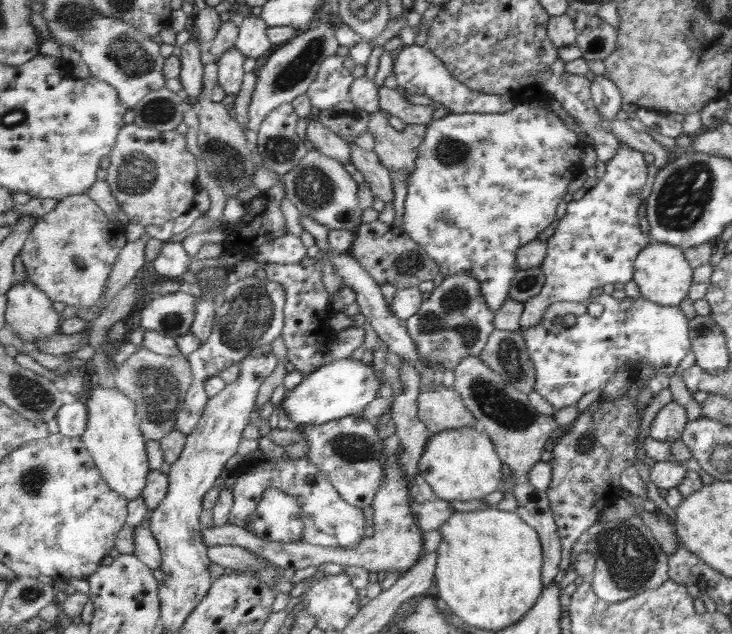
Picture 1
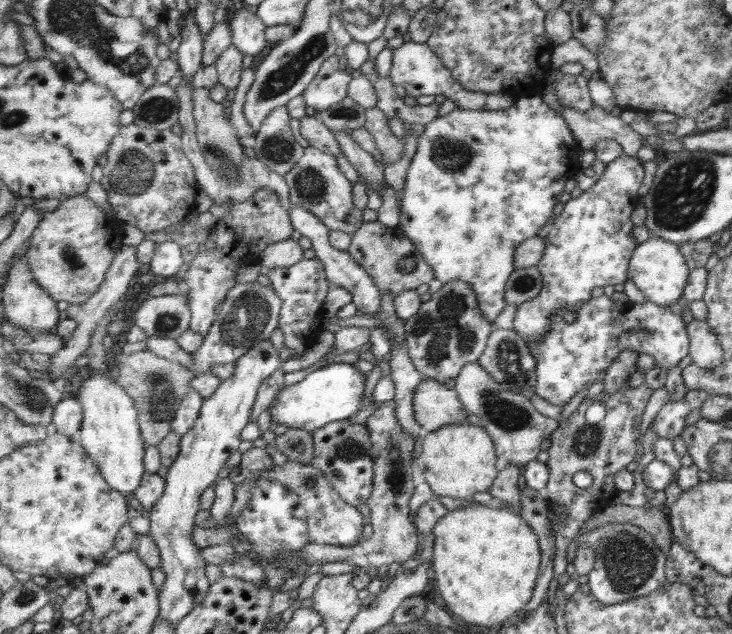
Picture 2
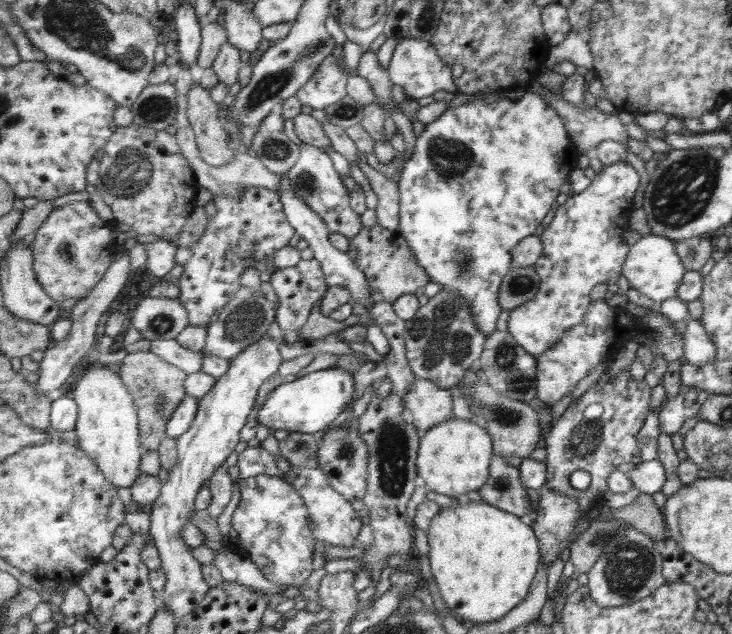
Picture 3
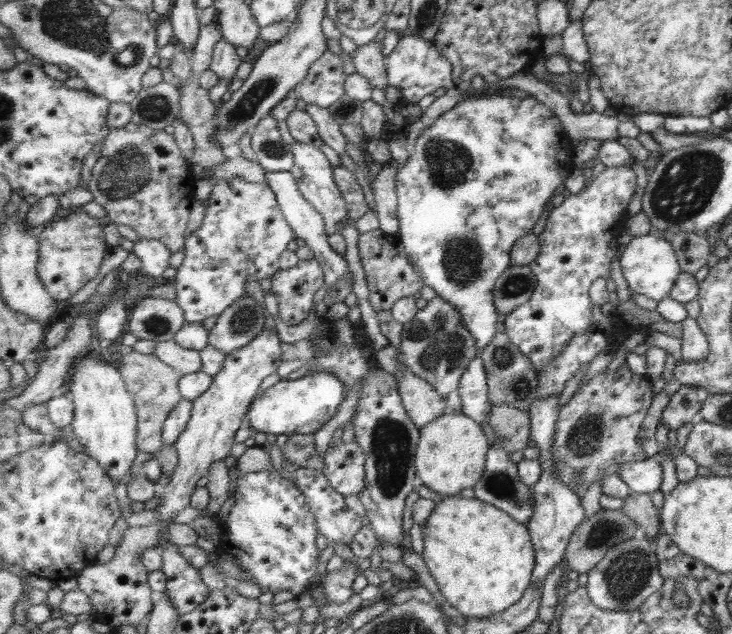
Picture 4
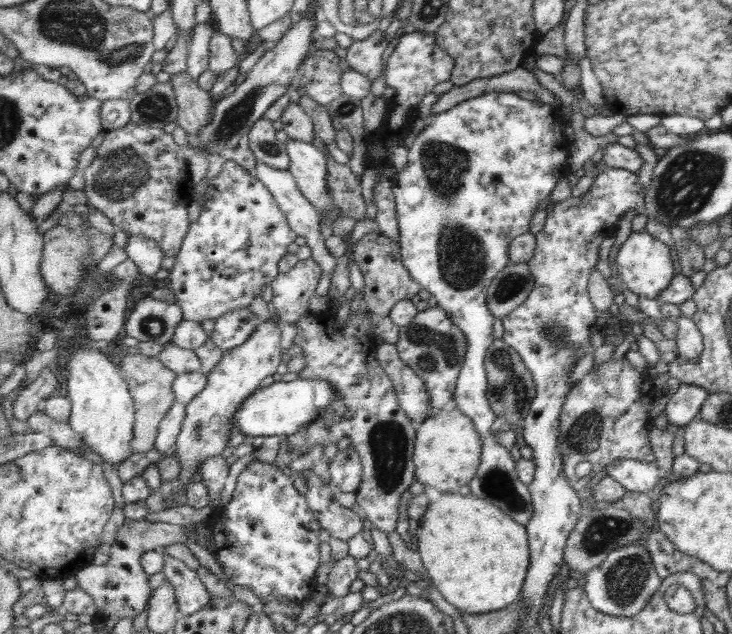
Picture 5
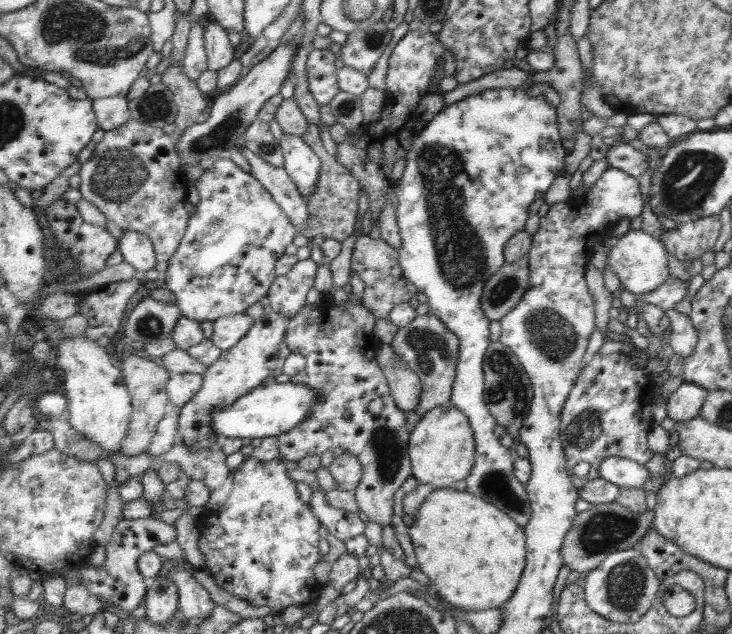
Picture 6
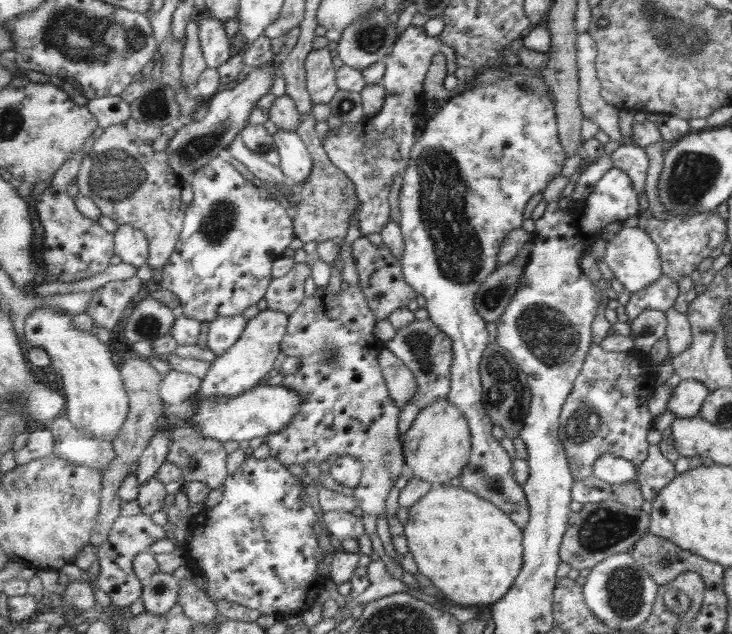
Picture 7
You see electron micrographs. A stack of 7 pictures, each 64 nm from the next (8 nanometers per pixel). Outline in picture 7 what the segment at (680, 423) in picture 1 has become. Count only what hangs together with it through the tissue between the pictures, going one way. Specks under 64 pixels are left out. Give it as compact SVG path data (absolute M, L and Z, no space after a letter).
M685 378L673 388L667 408L675 418L693 418L699 414L699 408L707 396L709 396L709 390L703 388L703 384L699 384L697 380Z

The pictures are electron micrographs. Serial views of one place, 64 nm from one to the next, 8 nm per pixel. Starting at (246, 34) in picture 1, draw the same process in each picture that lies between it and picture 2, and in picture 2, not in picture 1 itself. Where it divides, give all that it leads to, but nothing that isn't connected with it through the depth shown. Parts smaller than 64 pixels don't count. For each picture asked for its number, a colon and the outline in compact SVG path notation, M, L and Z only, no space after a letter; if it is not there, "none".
2: M245 8L231 10L231 30L233 30L233 46L237 46L247 56L257 56L267 46L267 28L259 14L253 14Z

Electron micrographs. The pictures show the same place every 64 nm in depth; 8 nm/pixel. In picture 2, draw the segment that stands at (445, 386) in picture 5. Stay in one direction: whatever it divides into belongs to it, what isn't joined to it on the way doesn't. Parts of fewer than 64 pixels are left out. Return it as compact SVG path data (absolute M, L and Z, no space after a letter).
M465 280L447 282L439 292L431 294L431 300L425 302L413 318L407 320L407 358L427 380L445 384L445 380L457 380L467 364L479 362L489 346L493 330L495 324L481 312L473 286Z

